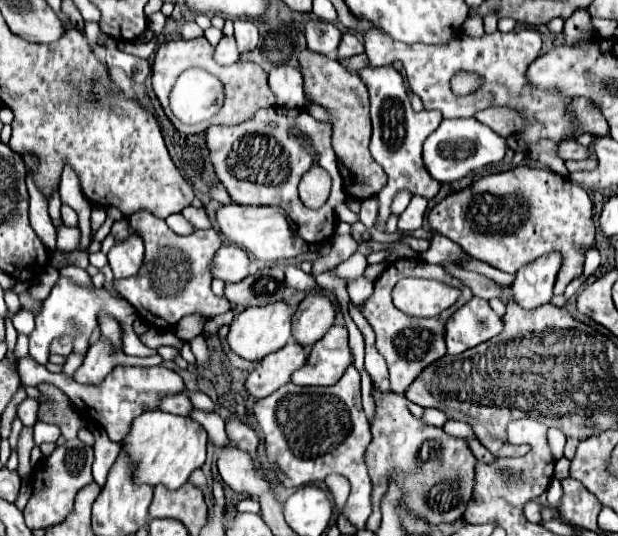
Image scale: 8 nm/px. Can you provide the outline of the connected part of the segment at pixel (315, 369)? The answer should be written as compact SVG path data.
M332 326L324 338L312 346L306 364L292 374L292 382L298 386L332 386L350 364L352 352L348 348L348 332L344 326Z

